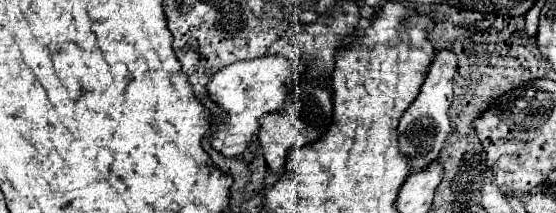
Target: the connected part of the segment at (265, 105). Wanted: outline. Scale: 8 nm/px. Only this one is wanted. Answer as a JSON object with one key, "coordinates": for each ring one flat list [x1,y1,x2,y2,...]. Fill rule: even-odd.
{"coordinates":[[263,55,251,61,237,61,217,71,207,89,211,99,227,111,227,125,221,125,213,135,211,145,225,157,241,155,259,133,259,119,267,113,281,111,287,99,287,83,297,71,297,63,283,55]]}

